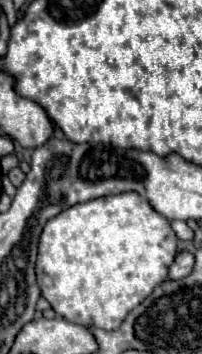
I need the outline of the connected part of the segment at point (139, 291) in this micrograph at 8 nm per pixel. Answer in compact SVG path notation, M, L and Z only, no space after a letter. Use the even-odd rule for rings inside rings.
M124 192L102 196L70 206L46 222L38 242L36 280L42 290L42 298L46 298L54 312L64 320L80 326L116 330L124 316L138 306L158 282L166 280L168 268L178 252L176 244L178 238L170 228L168 218L152 210L152 206L138 194Z

